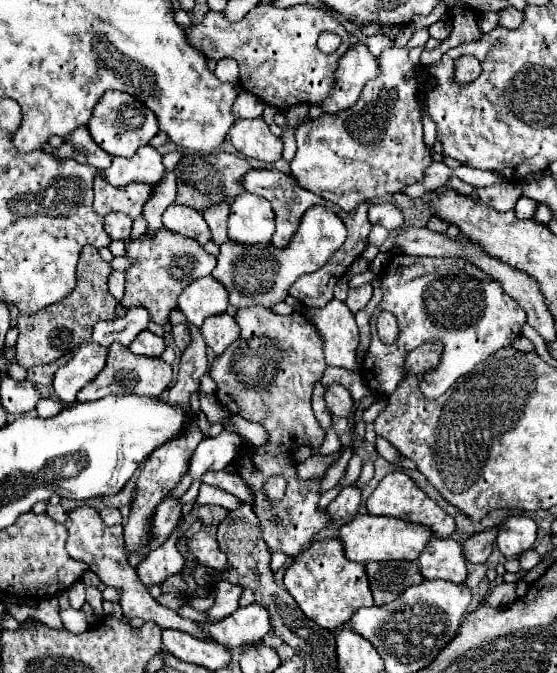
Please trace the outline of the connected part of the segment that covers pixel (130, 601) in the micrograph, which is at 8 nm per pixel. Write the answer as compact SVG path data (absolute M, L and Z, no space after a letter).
M81 506L69 512L67 518L67 552L75 558L85 562L105 586L113 586L119 590L119 604L123 610L125 618L143 618L143 620L155 620L161 628L175 628L183 632L191 632L193 636L199 638L209 638L205 632L201 632L197 622L191 622L187 618L181 618L173 610L157 604L153 596L149 594L147 586L139 580L137 572L129 566L125 550L123 550L123 526L105 526L103 520L99 518L99 510L93 506Z

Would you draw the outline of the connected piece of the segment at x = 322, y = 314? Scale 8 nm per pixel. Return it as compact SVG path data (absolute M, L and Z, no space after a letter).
M333 300L325 308L299 308L307 312L307 318L315 324L325 342L325 360L329 366L341 366L345 370L361 370L357 362L359 330L353 312L345 302Z

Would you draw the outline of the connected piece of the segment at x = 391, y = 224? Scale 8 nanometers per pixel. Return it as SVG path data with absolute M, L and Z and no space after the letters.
M385 202L385 204L371 204L369 208L369 220L371 224L379 224L391 232L399 230L403 226L403 214L397 206Z

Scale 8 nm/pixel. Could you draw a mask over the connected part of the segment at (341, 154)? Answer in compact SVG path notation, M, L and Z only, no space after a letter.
M428 28L416 31L411 40L403 48L389 46L377 56L379 76L369 80L359 96L359 100L337 114L323 114L317 120L305 122L297 128L297 154L289 164L295 180L319 194L321 198L345 208L357 208L357 204L367 202L371 198L391 198L403 186L415 184L423 180L425 168L431 164L431 152L423 144L423 120L421 120L421 102L417 96L417 80L415 80L415 64L409 60L409 50L413 46L425 45L430 38Z

